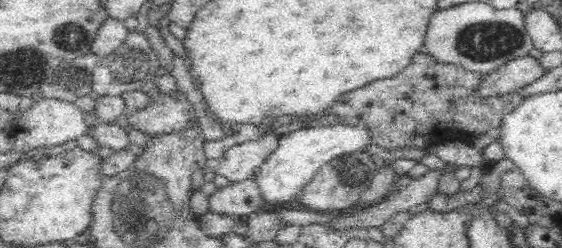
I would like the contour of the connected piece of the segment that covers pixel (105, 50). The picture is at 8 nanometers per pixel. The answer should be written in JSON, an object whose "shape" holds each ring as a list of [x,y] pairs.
{"shape":[[[107,19],[99,29],[91,51],[99,60],[112,57],[119,50],[125,49],[125,39],[128,34],[129,30],[120,20]]]}

